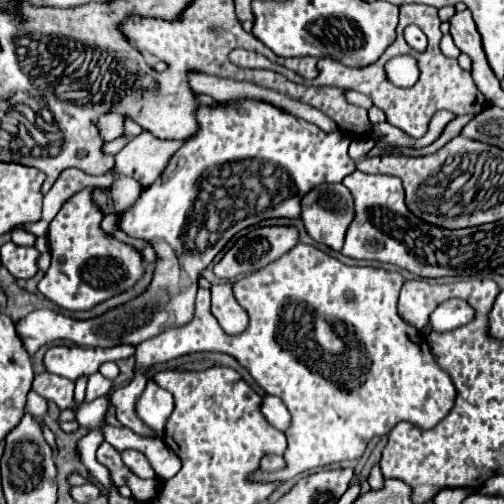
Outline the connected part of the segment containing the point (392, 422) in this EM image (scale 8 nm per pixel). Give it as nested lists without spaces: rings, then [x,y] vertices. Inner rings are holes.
[[[298,244],[280,260],[233,285],[234,296],[250,316],[250,324],[242,334],[228,338],[210,312],[210,290],[200,288],[196,296],[196,314],[190,324],[182,328],[170,328],[136,348],[134,356],[138,368],[134,380],[126,388],[120,388],[116,394],[112,394],[116,418],[122,426],[134,430],[136,434],[146,438],[162,438],[162,433],[154,432],[142,424],[136,414],[136,402],[146,388],[140,386],[140,382],[146,382],[144,370],[152,364],[168,362],[192,352],[226,352],[252,374],[266,394],[278,396],[292,416],[290,426],[284,432],[288,440],[284,452],[286,466],[278,472],[258,470],[250,476],[252,482],[284,483],[295,480],[300,472],[312,468],[324,468],[342,460],[358,460],[374,436],[388,434],[402,420],[418,428],[434,428],[452,410],[456,388],[450,376],[436,364],[430,346],[422,344],[420,332],[398,316],[396,304],[402,284],[404,278],[398,272],[368,266],[346,266],[314,246]]]

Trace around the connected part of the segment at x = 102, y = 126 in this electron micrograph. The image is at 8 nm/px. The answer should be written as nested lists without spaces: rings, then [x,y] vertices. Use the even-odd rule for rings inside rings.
[[[108,112],[96,120],[96,128],[104,142],[112,142],[124,136],[124,116],[116,112]]]

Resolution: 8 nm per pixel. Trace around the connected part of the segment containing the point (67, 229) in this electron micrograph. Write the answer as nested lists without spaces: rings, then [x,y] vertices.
[[[92,188],[72,196],[50,222],[48,242],[52,262],[38,290],[56,306],[66,310],[90,310],[96,304],[124,292],[144,274],[142,256],[128,244],[122,244],[100,230],[102,212],[92,204]]]

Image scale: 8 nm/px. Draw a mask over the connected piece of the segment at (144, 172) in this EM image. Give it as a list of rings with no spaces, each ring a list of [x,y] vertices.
[[[140,132],[116,154],[116,168],[146,188],[160,176],[166,160],[170,160],[182,144],[184,140],[158,140],[150,132]]]

